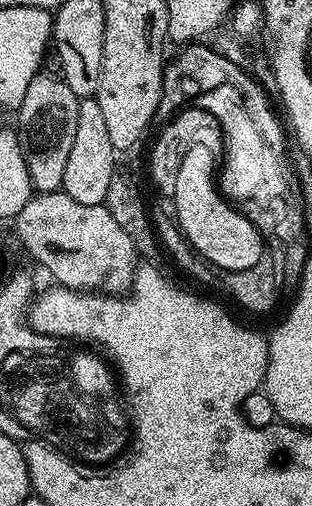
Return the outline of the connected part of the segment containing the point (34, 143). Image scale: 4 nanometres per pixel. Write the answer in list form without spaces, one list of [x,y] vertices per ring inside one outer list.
[[[40,72],[31,80],[22,103],[16,109],[16,133],[23,148],[27,169],[30,170],[33,189],[39,193],[61,189],[63,171],[66,170],[67,159],[71,147],[74,146],[75,131],[78,128],[80,101],[80,97],[74,94],[62,78]]]

